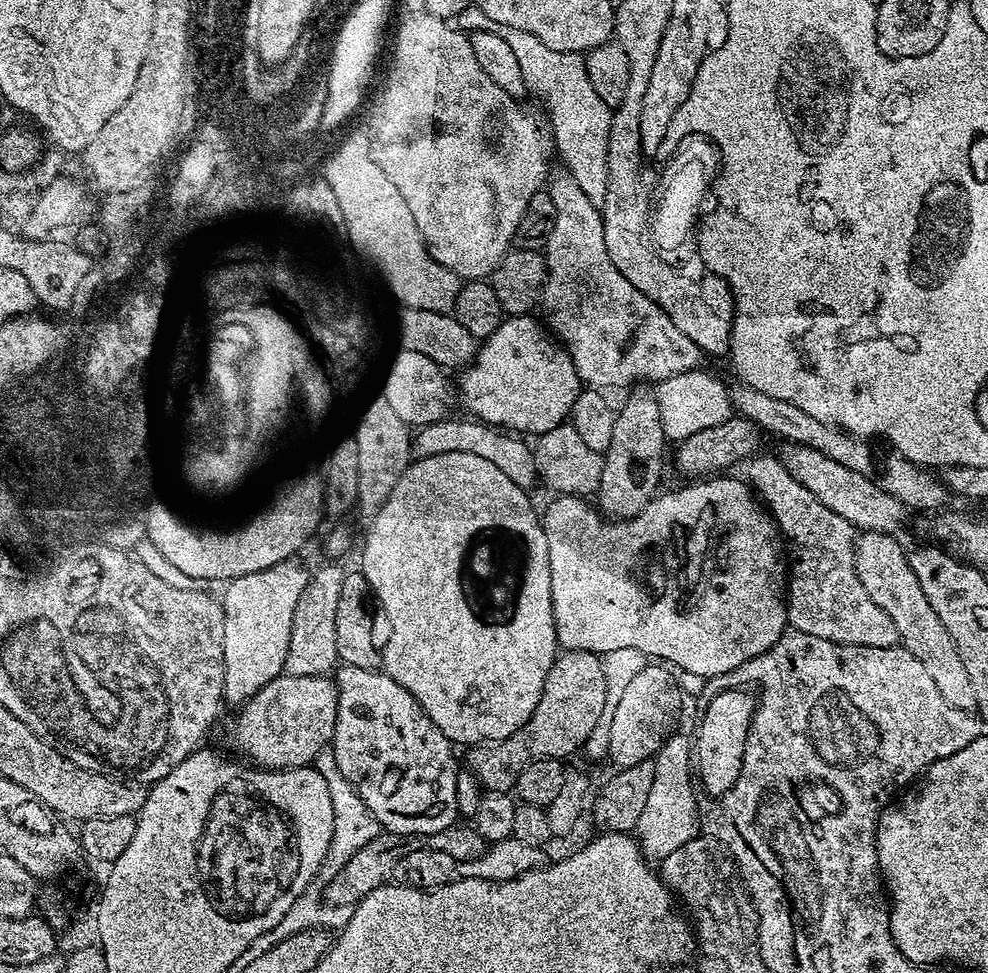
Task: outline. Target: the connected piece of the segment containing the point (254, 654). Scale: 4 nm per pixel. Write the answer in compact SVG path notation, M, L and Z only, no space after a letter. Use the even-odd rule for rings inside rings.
M297 562L275 564L254 574L240 576L227 585L222 595L226 618L224 643L224 699L243 705L275 676L284 672L286 652L290 650L290 632L294 626L294 612L302 592L308 585L309 569Z

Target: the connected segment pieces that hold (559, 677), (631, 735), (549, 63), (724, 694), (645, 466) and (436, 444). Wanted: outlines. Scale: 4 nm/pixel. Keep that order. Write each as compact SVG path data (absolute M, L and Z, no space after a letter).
M561 651L556 657L550 674L546 676L546 686L542 688L542 698L538 700L538 706L534 708L534 714L510 738L498 740L484 746L482 760L476 760L476 769L472 773L480 779L480 783L490 792L508 792L515 789L518 782L518 774L530 766L530 762L539 760L563 761L564 756L572 756L583 749L584 743L594 734L594 726L598 726L605 719L606 710L606 670L604 661L594 652L570 652Z
M648 662L645 669L634 677L634 682L626 685L624 696L618 698L616 712L607 717L607 759L616 760L615 767L622 769L638 766L640 760L659 752L665 739L673 735L672 720L680 716L680 700L682 693L673 669L660 662Z
M478 7L462 10L462 14L454 17L454 26L465 34L473 32L489 32L502 38L510 46L514 58L518 58L518 66L522 69L522 78L529 89L544 96L548 112L552 118L551 137L554 144L560 147L560 156L564 159L567 172L574 182L582 186L582 194L590 198L590 202L599 205L596 199L596 184L600 184L600 102L598 94L594 94L594 86L590 86L588 73L582 70L582 60L577 53L550 50L546 42L538 42L534 34L526 34L526 30L514 30L514 26L502 26L502 22L494 22L494 18L482 14Z
M721 689L717 691L714 697L707 704L700 726L698 728L698 736L694 738L694 756L696 759L696 774L705 790L716 798L723 797L729 792L734 782L738 780L738 774L741 773L742 758L745 754L746 738L749 734L749 726L752 721L752 716L755 712L755 697L747 693L745 689Z
M636 386L627 393L624 405L616 412L614 422L614 438L610 442L608 451L603 453L604 465L600 479L598 493L598 508L603 515L617 520L629 520L631 516L639 516L640 512L652 501L661 487L660 475L664 472L664 444L666 445L666 416L662 411L662 404L656 401L656 396L651 392L651 387Z
M479 419L468 420L439 420L433 424L423 425L415 433L412 441L412 451L419 458L434 458L434 454L450 454L461 452L462 454L478 454L478 458L486 458L486 462L494 462L510 482L514 482L519 488L531 489L532 483L537 483L536 458L531 447L523 444L523 439L512 434L502 434L501 429L494 428L490 424L481 424Z

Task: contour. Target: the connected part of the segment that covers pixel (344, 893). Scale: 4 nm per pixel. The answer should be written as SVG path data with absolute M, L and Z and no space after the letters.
M453 826L438 834L426 834L425 836L381 834L378 838L374 838L374 842L366 842L366 846L362 846L362 850L358 850L358 854L354 854L354 858L346 862L346 866L338 872L335 879L327 881L322 890L325 901L333 908L347 904L353 906L359 904L371 892L382 887L386 883L386 878L392 876L392 867L414 850L442 850L458 862L470 862L478 858L482 848L478 843L476 829L471 826L460 827Z

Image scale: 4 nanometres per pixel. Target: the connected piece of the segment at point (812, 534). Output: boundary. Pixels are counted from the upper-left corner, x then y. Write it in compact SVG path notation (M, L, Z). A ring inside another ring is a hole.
M757 455L747 461L746 480L772 519L776 521L783 543L786 545L786 556L790 561L790 571L786 576L788 624L797 632L814 634L814 638L826 638L839 644L897 647L900 644L900 635L894 622L890 622L890 614L886 614L882 606L874 606L874 598L870 598L870 594L866 594L866 589L862 587L862 582L858 582L856 573L857 529L846 518L839 517L833 510L827 509L806 486L798 482L798 479L794 478L790 470L780 461L779 455L764 455Z

